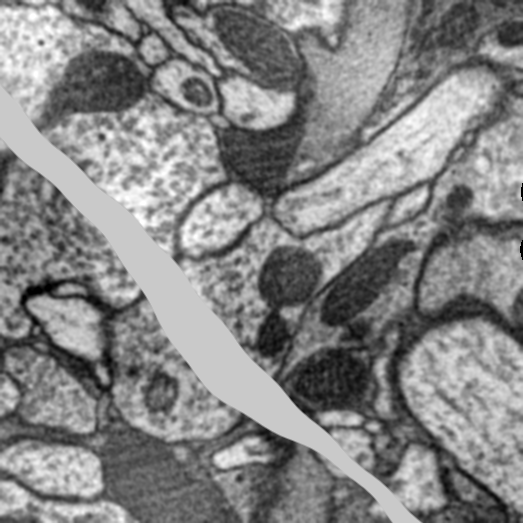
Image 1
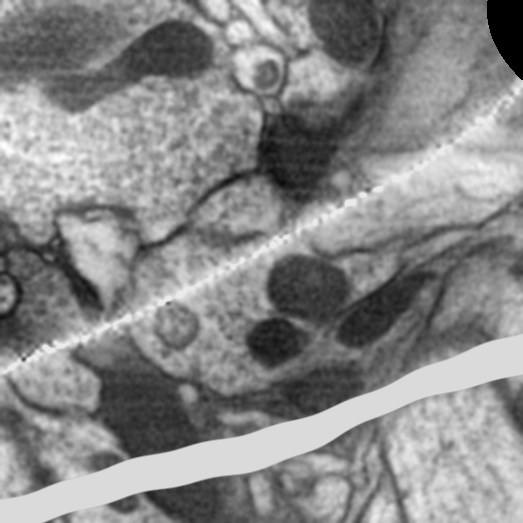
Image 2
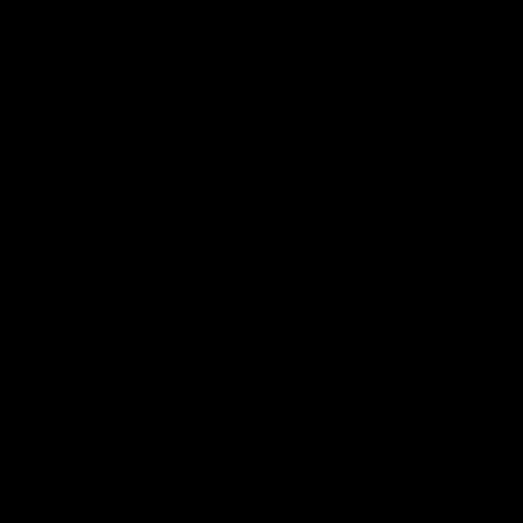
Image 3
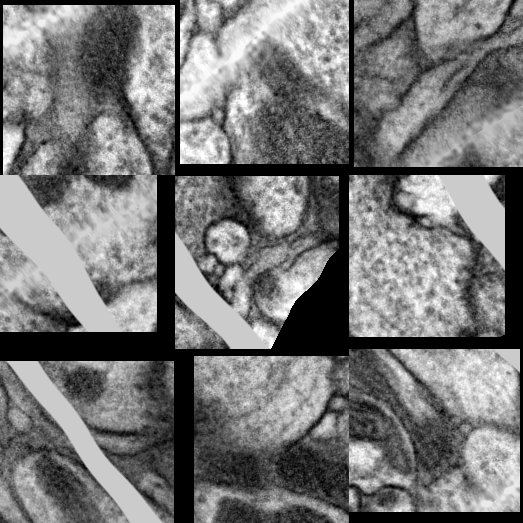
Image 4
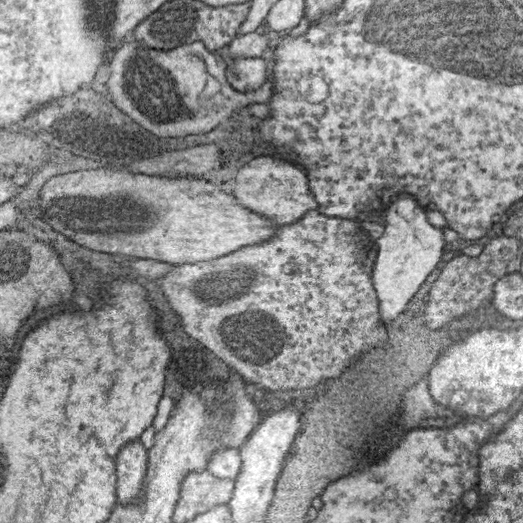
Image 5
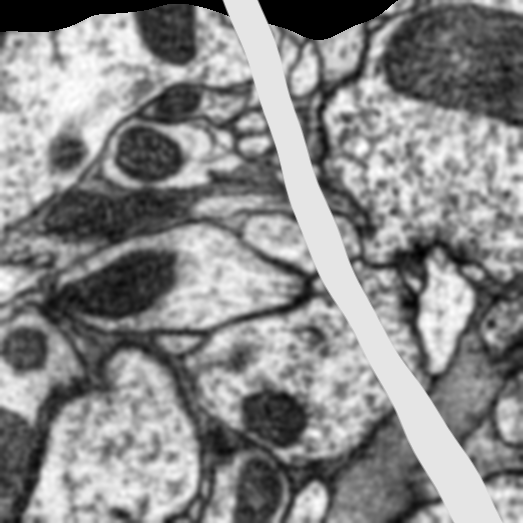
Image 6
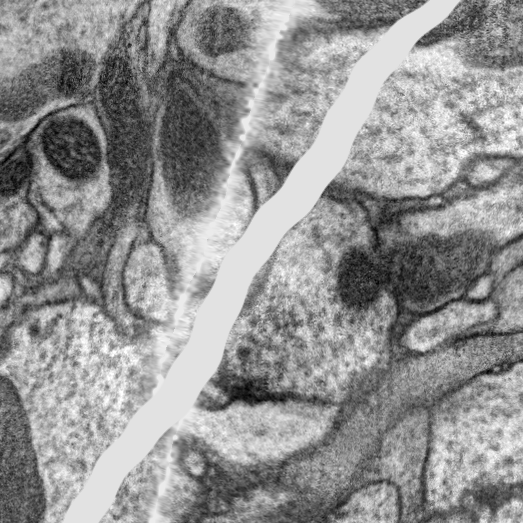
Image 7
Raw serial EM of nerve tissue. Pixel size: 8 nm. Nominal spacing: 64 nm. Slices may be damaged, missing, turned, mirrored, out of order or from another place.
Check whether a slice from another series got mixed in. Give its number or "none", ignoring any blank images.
none

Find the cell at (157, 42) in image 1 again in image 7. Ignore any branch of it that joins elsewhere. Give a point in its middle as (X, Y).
(33, 258)

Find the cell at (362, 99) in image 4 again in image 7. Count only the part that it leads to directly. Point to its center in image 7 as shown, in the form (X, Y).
(482, 287)

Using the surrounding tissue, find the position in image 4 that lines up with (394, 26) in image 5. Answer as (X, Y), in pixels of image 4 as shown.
(287, 121)

